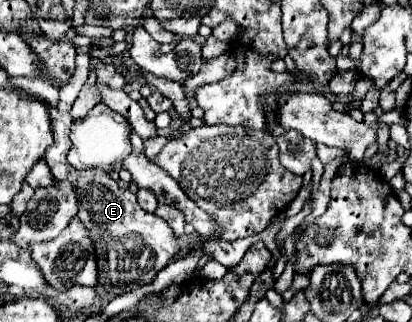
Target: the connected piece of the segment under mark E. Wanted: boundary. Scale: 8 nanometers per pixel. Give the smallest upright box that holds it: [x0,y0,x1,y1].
[44,103,178,295]

